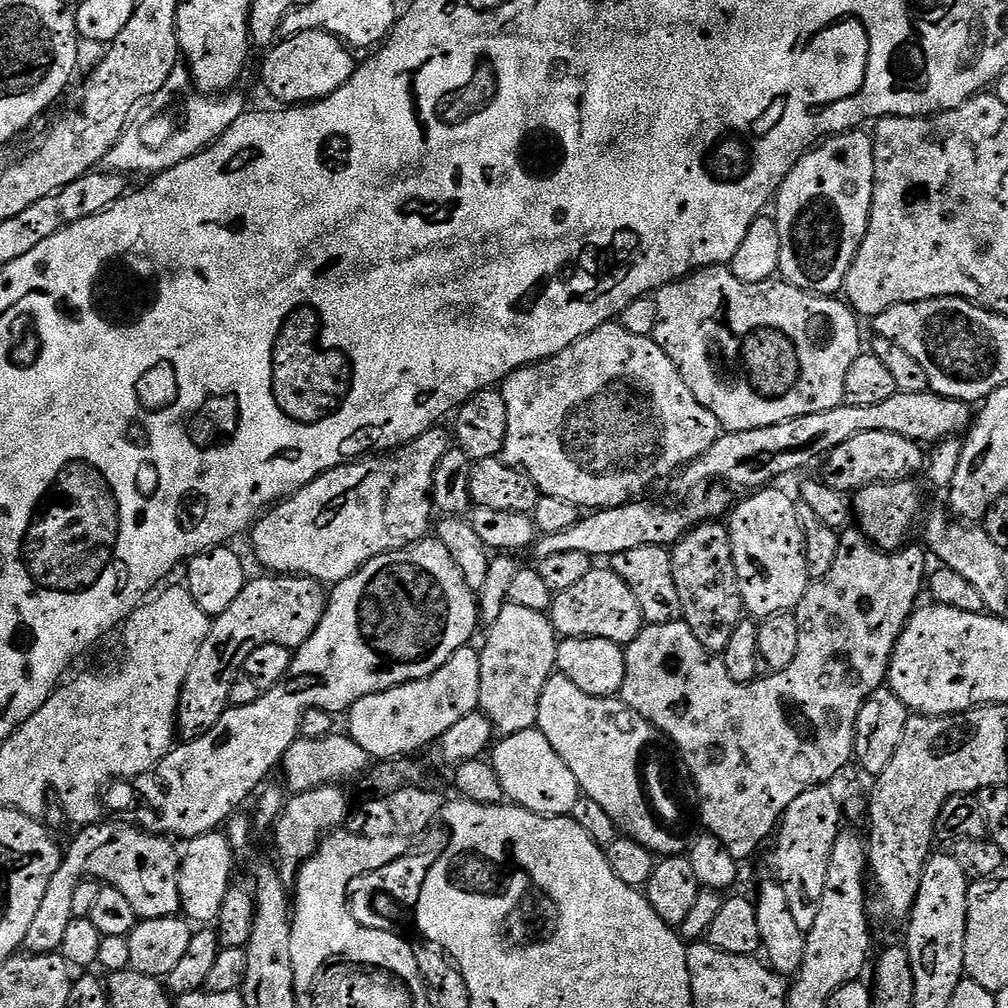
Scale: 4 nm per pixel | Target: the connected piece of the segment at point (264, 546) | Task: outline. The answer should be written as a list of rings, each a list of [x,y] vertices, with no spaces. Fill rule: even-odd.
[[[440,426],[431,428],[409,444],[331,468],[293,496],[269,507],[266,514],[255,521],[250,532],[257,562],[272,574],[311,576],[325,586],[335,586],[353,576],[366,561],[425,539],[434,513],[434,501],[428,493],[432,490],[438,462],[442,462],[450,447],[449,433],[447,436],[442,429]]]

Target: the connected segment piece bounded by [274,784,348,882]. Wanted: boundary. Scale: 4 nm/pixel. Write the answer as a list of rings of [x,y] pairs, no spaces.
[[[324,784],[310,791],[291,795],[286,801],[280,819],[274,825],[276,852],[280,855],[278,871],[285,882],[295,881],[302,865],[316,853],[321,837],[331,833],[348,814],[348,798],[341,785]]]

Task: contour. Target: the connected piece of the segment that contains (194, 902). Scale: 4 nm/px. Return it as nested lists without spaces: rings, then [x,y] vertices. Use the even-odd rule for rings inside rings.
[[[223,831],[207,832],[187,841],[180,858],[180,904],[189,921],[200,926],[208,926],[219,921],[222,902],[233,887],[232,867],[238,863],[227,835]],[[197,920],[197,921],[196,921]]]

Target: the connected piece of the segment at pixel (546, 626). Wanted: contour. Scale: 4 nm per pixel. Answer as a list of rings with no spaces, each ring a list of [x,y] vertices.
[[[509,602],[489,628],[492,629],[484,640],[484,648],[479,649],[482,666],[479,711],[490,718],[501,737],[513,736],[536,728],[542,690],[546,690],[546,682],[557,671],[556,627],[545,613]]]

